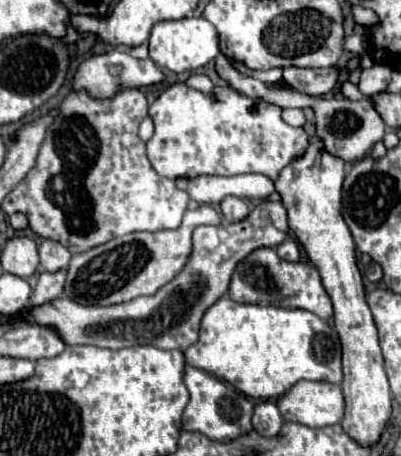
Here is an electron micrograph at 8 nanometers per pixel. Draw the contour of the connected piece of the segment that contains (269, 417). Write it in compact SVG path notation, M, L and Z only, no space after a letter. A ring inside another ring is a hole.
M266 400L266 402L256 404L252 424L254 424L254 430L258 434L274 436L282 428L282 414L280 414L278 406L272 400Z

